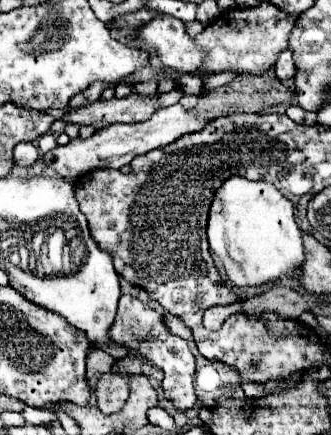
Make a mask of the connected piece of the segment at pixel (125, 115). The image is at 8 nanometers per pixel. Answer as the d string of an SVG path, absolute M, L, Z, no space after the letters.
M135 92L127 98L113 100L95 100L81 108L73 108L65 112L63 120L73 124L89 124L95 130L107 128L111 124L133 124L149 120L149 116L157 110L155 98L139 98Z

